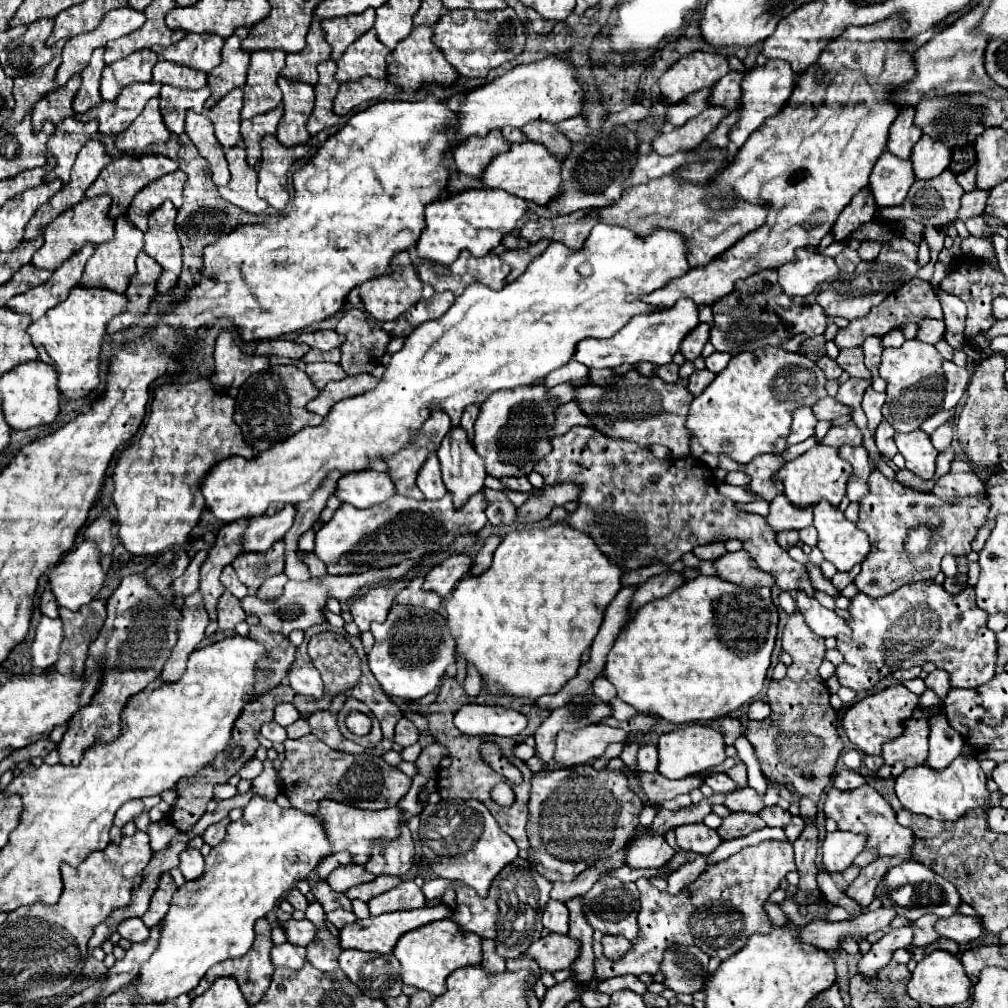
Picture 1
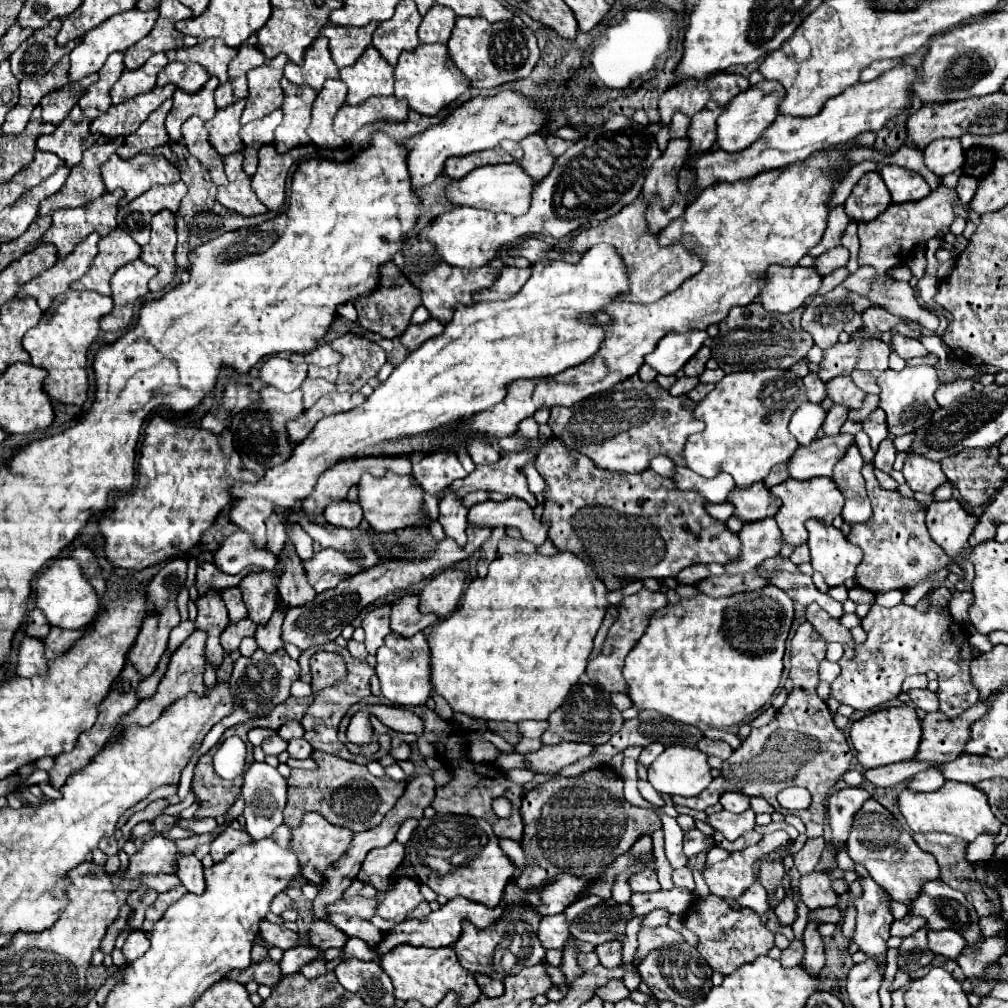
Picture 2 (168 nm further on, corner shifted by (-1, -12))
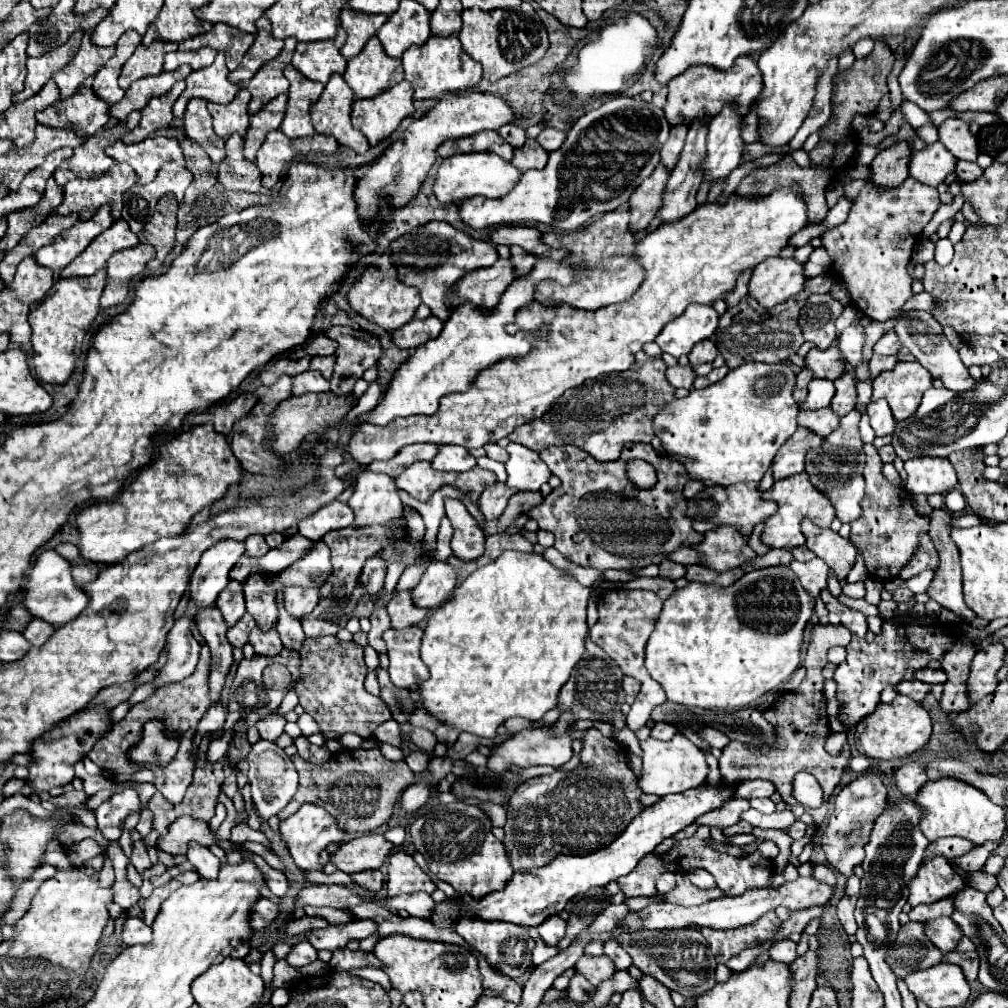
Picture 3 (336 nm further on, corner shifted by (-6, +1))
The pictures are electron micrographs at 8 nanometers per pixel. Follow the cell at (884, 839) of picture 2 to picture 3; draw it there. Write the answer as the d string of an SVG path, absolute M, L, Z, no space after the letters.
M929 856L919 864L917 874L909 880L909 904L929 904L941 898L949 898L953 892L961 890L965 882L953 872L943 856Z

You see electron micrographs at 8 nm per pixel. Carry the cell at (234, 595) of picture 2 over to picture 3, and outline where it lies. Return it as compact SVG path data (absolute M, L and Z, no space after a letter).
M229 580L227 588L219 594L215 606L223 612L223 618L229 626L233 626L243 614L245 614L245 596L241 590L243 582L237 580Z

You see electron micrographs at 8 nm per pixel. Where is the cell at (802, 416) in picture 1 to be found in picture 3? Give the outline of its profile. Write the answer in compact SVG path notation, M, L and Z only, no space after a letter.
M813 380L809 382L809 394L805 402L799 404L799 410L811 412L811 410L821 410L831 404L831 398L835 394L835 386L831 380Z

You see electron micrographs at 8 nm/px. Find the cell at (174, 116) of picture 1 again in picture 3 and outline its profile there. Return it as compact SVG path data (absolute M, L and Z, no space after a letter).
M217 54L215 62L207 68L195 70L185 78L185 90L173 104L173 116L183 118L183 112L187 108L187 102L191 98L205 98L207 102L215 104L227 104L235 98L239 86L227 80L227 66L225 66L225 54Z

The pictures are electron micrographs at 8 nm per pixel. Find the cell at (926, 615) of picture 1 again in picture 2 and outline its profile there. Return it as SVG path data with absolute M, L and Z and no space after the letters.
M936 589L928 597L930 611L926 615L904 603L890 609L876 603L872 605L870 613L862 619L868 639L862 645L844 648L842 659L838 661L842 671L830 685L830 697L856 711L870 711L900 695L902 681L908 675L936 671L940 683L938 711L948 717L958 717L962 711L980 701L980 693L974 689L968 669L972 661L972 645L952 617L942 613L942 609L948 607L952 593L948 589Z

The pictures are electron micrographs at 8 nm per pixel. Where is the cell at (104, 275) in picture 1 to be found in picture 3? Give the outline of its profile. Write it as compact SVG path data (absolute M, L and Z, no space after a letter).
M121 218L121 220L113 222L113 226L109 230L105 230L105 234L99 234L89 244L89 250L85 250L85 254L81 254L81 258L75 258L69 266L65 266L65 270L61 270L61 276L73 278L73 276L95 274L97 270L107 268L107 260L115 252L133 248L137 244L139 244L139 238L129 230L129 224Z

